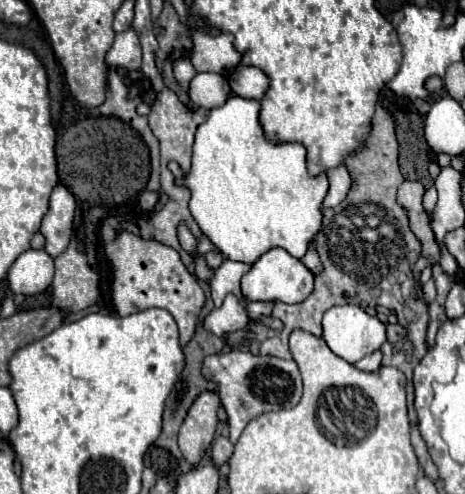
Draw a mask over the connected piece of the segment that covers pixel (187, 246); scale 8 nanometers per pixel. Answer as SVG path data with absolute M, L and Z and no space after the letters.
M183 223L178 227L178 238L181 244L181 247L192 255L193 258L197 257L196 253L196 239L191 234L189 229Z

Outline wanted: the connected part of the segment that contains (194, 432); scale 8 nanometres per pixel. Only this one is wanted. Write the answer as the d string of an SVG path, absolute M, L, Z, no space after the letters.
M202 391L194 405L190 407L178 435L180 451L190 463L198 463L206 449L210 447L210 441L218 425L216 417L218 407L220 407L218 391Z

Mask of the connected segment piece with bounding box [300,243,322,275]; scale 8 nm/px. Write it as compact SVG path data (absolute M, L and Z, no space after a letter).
M310 243L308 247L310 247L308 253L306 253L300 261L302 261L314 275L318 275L318 273L322 273L322 261L320 261L320 257L318 257L318 253L316 253L316 245Z

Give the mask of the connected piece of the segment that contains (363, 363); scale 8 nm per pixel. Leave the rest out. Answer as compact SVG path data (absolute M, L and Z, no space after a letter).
M374 351L374 353L366 355L364 359L360 359L360 361L356 363L356 367L358 367L360 371L378 371L380 365L382 365L382 351Z

